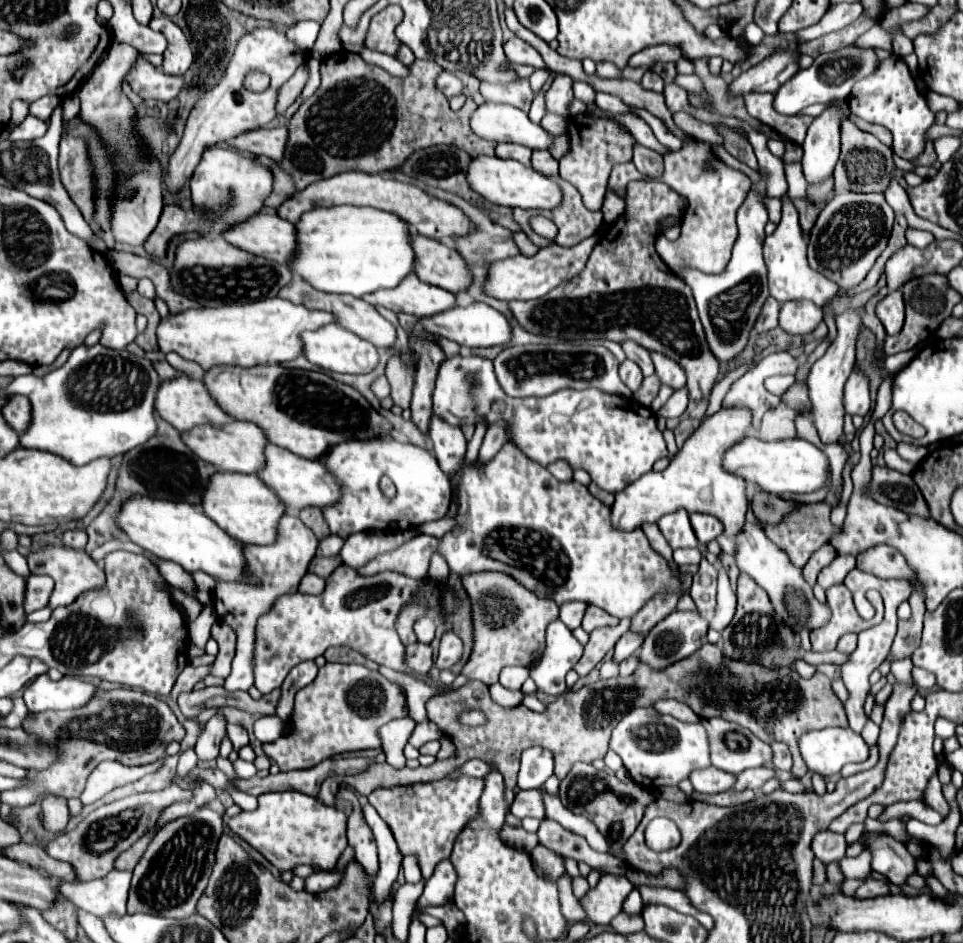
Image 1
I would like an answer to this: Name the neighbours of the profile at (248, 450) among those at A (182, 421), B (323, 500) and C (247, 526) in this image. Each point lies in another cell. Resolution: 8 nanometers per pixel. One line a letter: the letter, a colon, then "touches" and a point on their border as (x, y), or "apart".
A: touches (210, 426)
B: touches (264, 459)
C: touches (237, 471)

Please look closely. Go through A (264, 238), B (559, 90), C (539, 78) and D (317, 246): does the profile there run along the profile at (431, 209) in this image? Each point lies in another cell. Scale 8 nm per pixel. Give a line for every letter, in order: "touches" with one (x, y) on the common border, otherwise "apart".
A: touches (283, 218)
B: apart
C: apart
D: touches (358, 205)

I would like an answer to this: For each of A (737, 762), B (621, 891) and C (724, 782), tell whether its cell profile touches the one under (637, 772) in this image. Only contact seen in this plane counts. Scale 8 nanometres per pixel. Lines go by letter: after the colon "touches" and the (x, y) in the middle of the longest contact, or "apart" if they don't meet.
A: touches (708, 742)
B: apart
C: touches (698, 769)

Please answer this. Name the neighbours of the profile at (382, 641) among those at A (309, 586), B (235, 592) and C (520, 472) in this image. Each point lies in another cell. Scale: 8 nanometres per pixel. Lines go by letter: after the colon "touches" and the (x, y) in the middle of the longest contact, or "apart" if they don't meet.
A: touches (313, 594)
B: touches (255, 631)
C: touches (391, 571)

